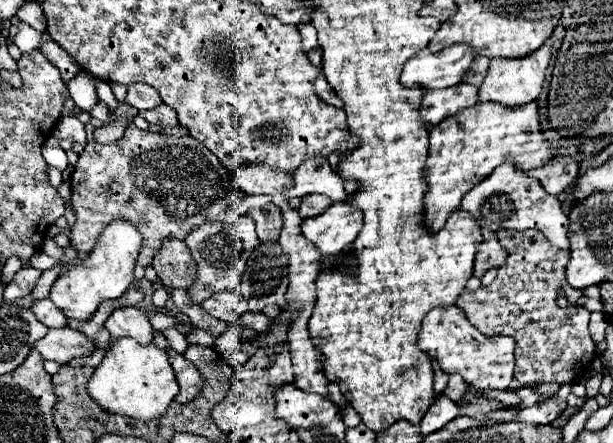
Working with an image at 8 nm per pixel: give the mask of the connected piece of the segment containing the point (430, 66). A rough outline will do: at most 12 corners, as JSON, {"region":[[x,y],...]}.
{"region":[[452,46],[416,52],[400,84],[424,90],[448,88],[468,72],[474,52]]}

